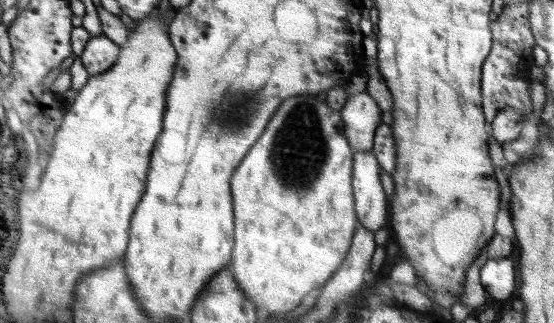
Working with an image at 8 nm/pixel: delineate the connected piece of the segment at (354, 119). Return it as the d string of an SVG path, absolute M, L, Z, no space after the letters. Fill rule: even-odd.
M364 91L349 96L339 112L344 136L348 138L352 152L371 151L375 129L382 122L383 111L377 102Z

